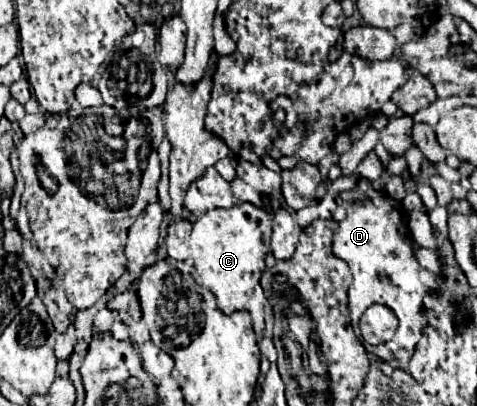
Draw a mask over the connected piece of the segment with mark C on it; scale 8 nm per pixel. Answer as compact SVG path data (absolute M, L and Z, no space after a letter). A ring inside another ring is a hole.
M237 203L231 209L207 211L193 223L187 239L193 269L201 285L215 297L217 309L223 315L241 311L251 297L253 287L260 283L261 271L266 269L266 253L263 252L270 252L267 245L270 237L271 215L249 203Z

